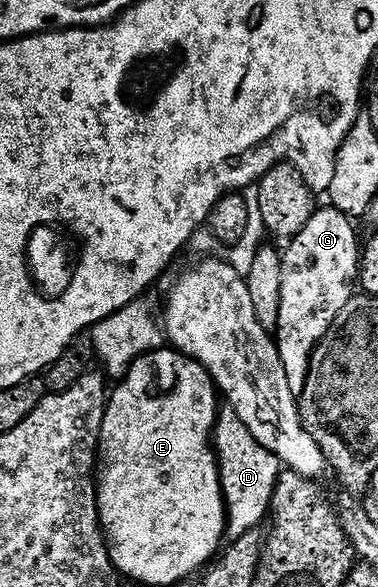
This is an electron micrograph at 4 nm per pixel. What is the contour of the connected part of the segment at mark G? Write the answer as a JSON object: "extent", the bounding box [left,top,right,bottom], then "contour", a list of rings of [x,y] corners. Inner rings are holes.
{"extent":[279,209,362,354],"contour":[[[317,209],[310,224],[287,243],[288,251],[283,251],[279,317],[296,333],[296,342],[304,354],[333,329],[344,306],[354,297],[362,265],[362,242],[360,246],[355,224],[340,210]]]}

